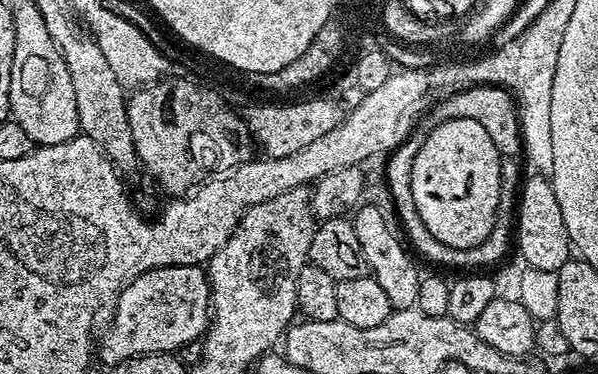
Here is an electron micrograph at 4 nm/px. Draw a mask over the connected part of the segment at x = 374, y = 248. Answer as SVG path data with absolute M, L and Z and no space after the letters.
M367 204L361 205L350 219L354 233L361 244L362 256L365 257L368 265L367 273L374 280L378 280L393 310L413 309L418 300L418 284L422 277L422 270L416 267L417 259L410 253L405 239L396 230L391 230L386 224L386 219L375 208Z

